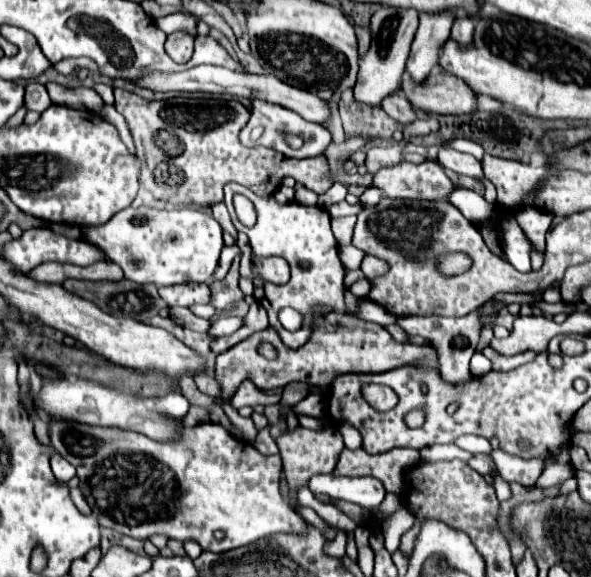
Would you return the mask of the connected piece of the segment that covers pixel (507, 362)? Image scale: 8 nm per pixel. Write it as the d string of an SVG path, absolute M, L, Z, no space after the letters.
M488 347L484 349L484 355L492 359L492 369L494 371L510 371L510 369L516 369L524 363L530 363L536 357L534 351L524 351L524 353L518 353L518 355L512 355L512 357L500 357L500 355L492 353Z

